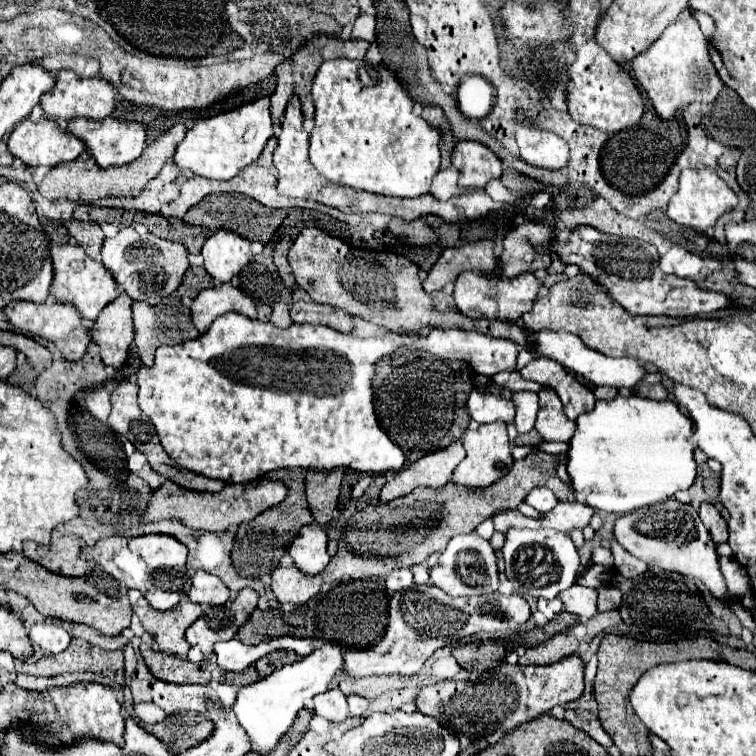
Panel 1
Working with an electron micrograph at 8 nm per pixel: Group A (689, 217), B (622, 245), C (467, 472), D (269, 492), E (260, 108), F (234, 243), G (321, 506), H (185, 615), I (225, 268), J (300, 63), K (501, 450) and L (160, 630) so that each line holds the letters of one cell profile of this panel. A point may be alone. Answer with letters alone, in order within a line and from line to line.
A
B
C K
D
E
F I
G
H L
J

